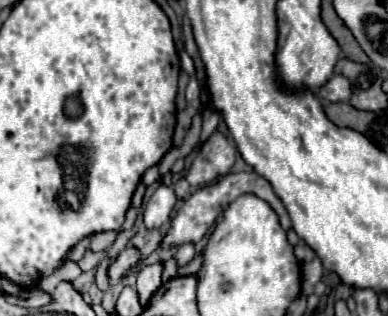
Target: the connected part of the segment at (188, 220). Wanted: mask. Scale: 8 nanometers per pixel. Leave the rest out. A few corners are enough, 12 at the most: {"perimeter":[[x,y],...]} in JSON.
{"perimeter":[[256,172],[228,174],[194,192],[160,248],[194,246],[216,218],[242,194],[256,194],[278,214],[290,216],[272,186]]}

